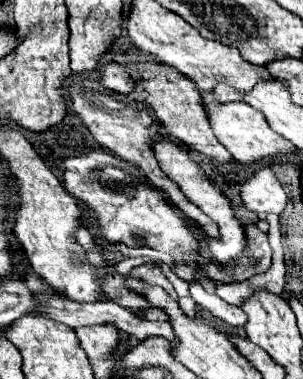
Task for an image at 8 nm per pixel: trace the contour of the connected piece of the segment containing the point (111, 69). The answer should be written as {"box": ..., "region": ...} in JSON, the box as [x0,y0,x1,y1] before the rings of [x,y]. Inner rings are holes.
{"box":[101,64,135,94],"region":[[[105,64],[105,70],[103,72],[103,78],[101,78],[101,84],[113,92],[119,92],[119,94],[131,94],[135,92],[135,84],[133,84],[133,78],[127,74],[125,68],[121,68],[119,64]]]}

